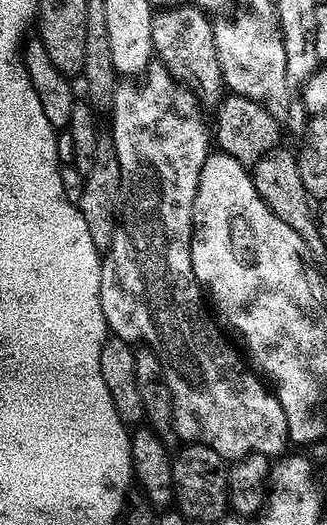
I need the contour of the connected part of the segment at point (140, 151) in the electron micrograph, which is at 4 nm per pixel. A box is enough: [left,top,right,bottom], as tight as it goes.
[101,61,290,461]

